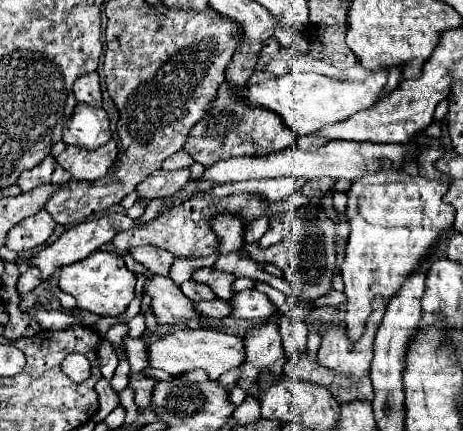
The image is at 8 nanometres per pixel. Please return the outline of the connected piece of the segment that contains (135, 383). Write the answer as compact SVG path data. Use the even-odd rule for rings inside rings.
M131 373L129 383L135 389L135 403L137 403L137 407L139 409L147 409L151 405L151 393L153 393L153 389L157 385L157 379L147 377L145 373L141 373L141 377Z

